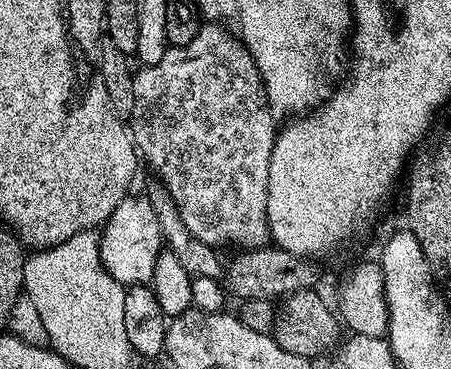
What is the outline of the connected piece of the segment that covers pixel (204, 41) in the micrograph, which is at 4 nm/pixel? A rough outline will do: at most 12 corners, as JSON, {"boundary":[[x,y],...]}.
{"boundary":[[206,24],[134,76],[134,145],[196,240],[265,247],[276,119]]}

